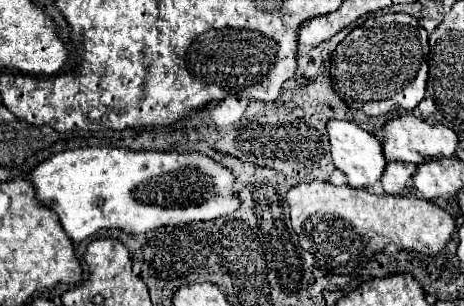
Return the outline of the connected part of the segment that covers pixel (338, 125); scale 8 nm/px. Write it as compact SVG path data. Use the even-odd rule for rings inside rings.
M329 119L327 123L327 133L329 133L329 143L331 143L331 157L337 169L341 169L351 187L357 189L369 189L373 187L375 181L381 179L383 171L385 171L385 157L381 153L381 143L375 135L363 131L357 123L351 121L343 121L343 119Z

